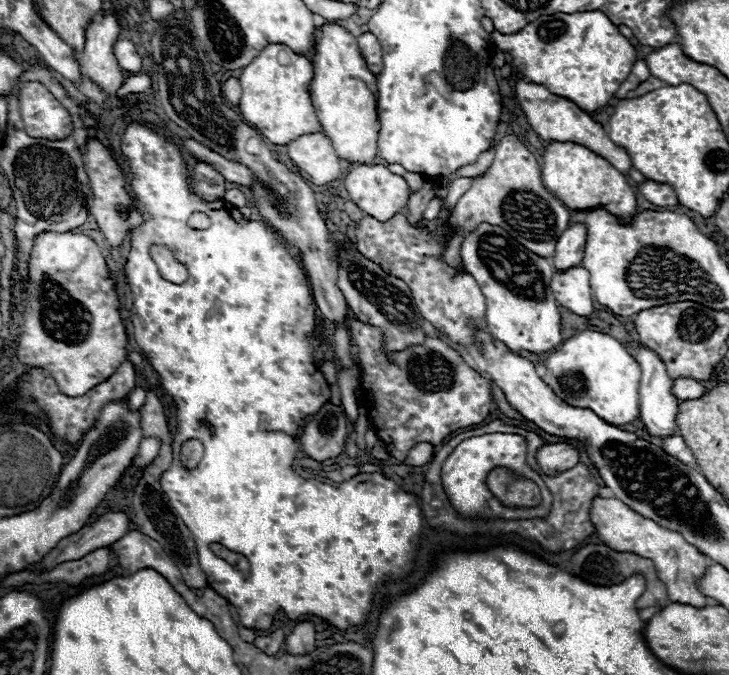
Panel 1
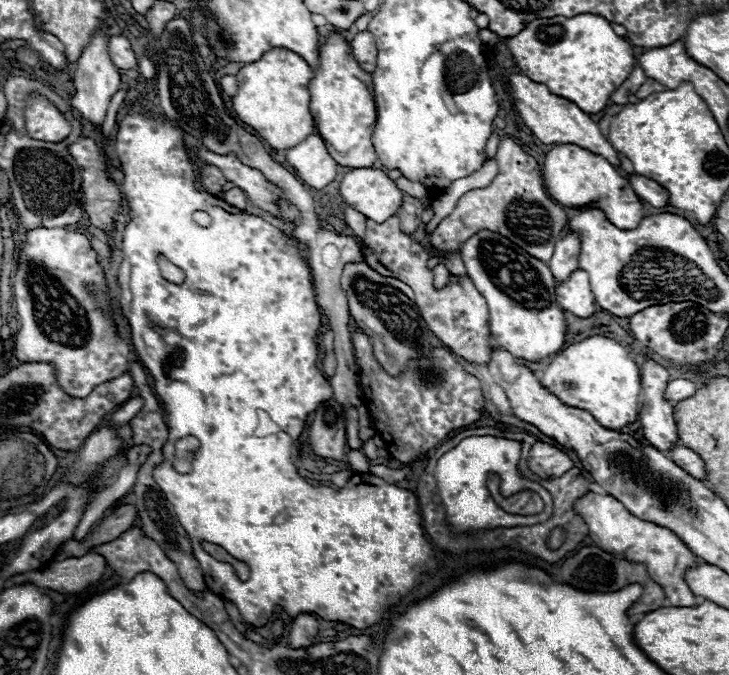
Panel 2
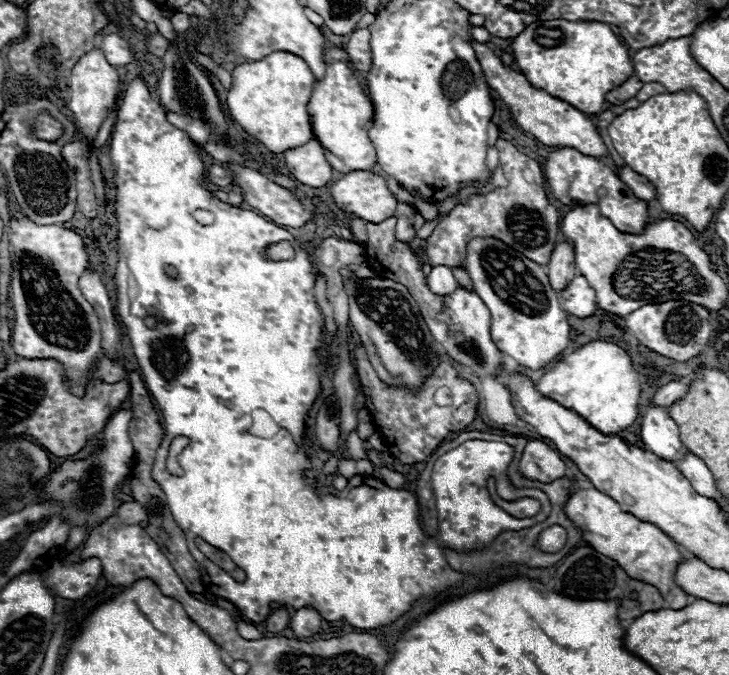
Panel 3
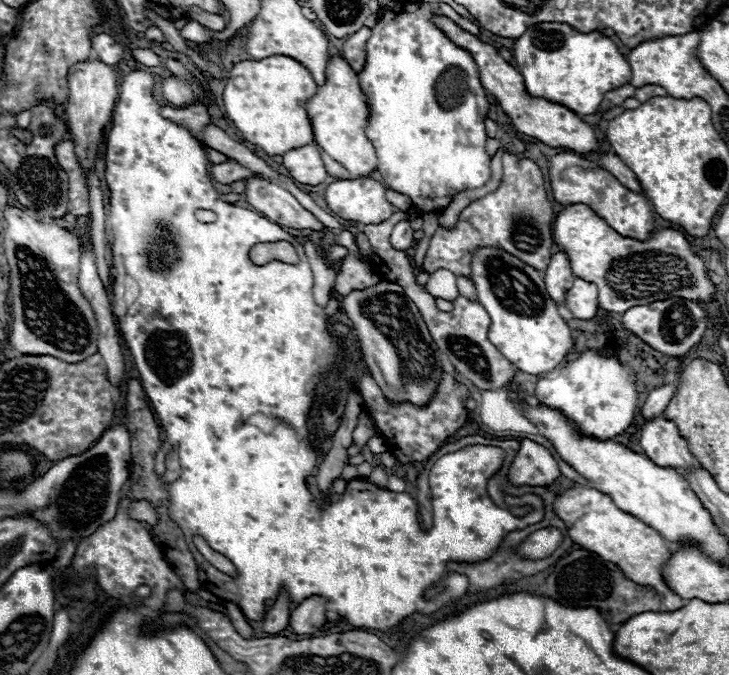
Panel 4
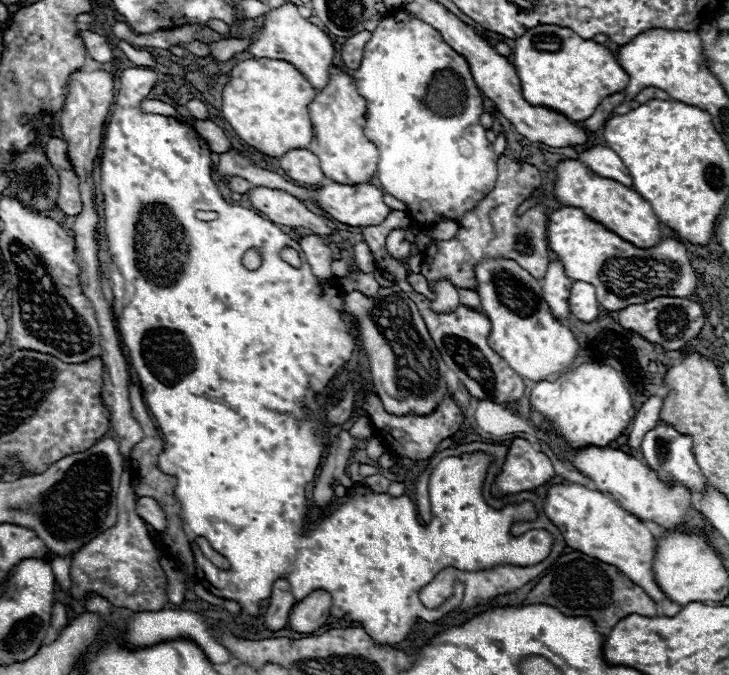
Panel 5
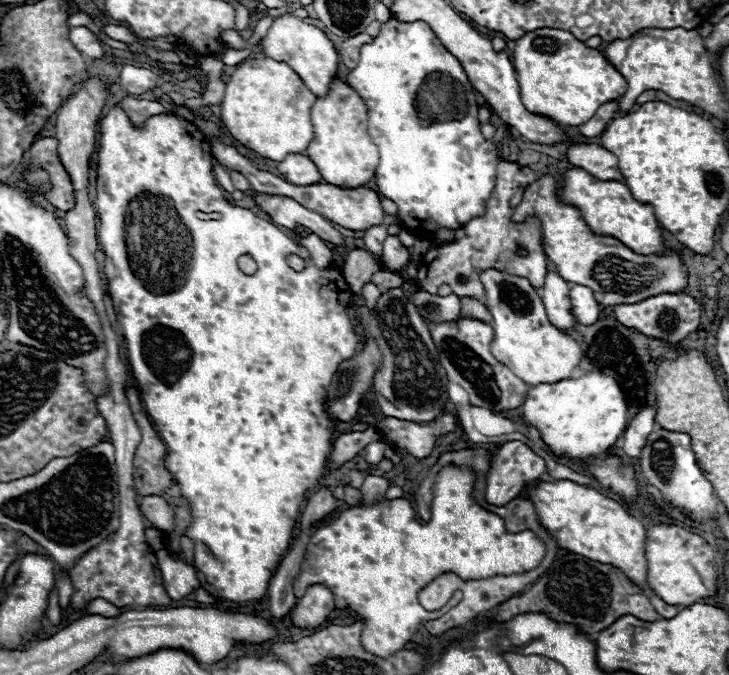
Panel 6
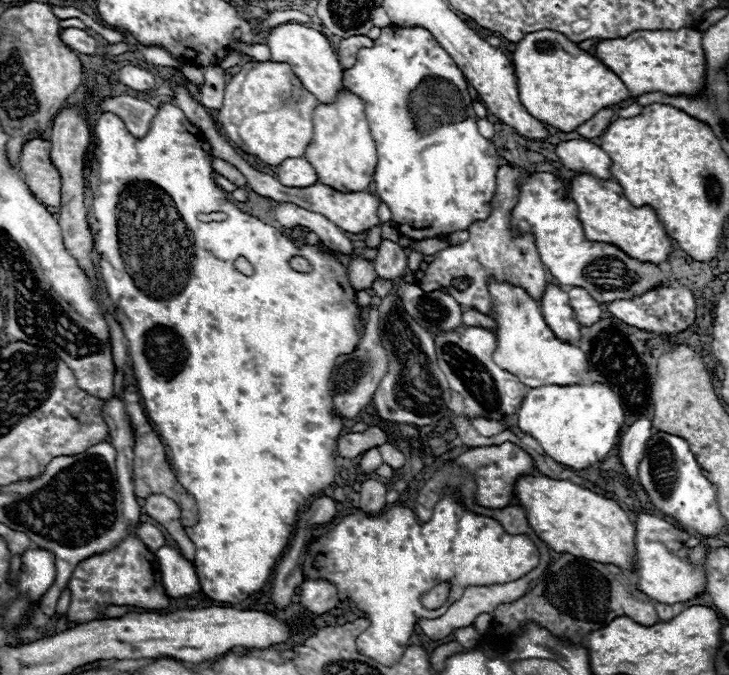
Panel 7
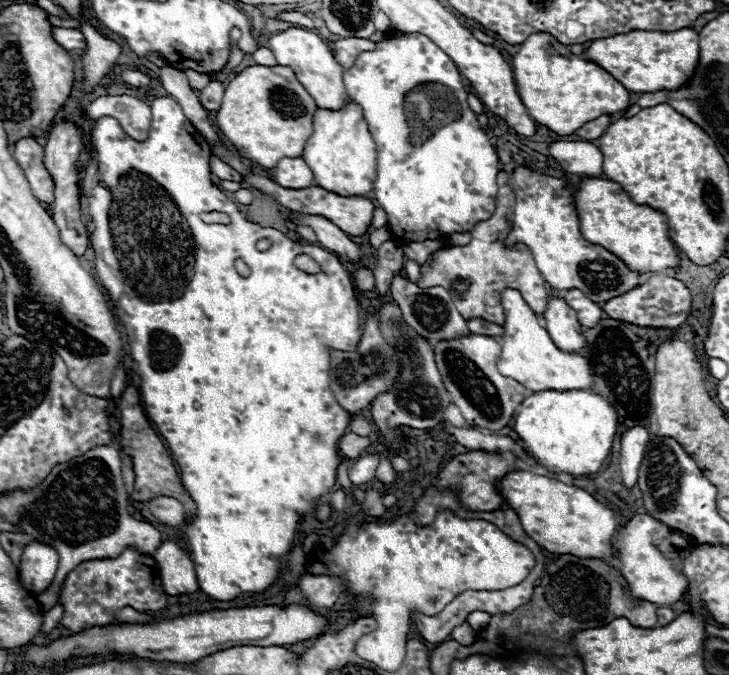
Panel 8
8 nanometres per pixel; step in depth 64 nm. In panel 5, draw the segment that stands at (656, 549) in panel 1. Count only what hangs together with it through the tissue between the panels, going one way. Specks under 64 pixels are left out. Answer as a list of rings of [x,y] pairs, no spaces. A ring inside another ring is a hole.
[[[556,484],[546,490],[546,500],[542,508],[546,518],[562,532],[570,548],[584,552],[586,556],[596,556],[606,564],[616,564],[620,572],[624,572],[634,584],[640,584],[640,588],[644,588],[644,592],[648,592],[648,596],[656,600],[656,606],[662,606],[664,602],[664,616],[674,616],[676,612],[680,612],[682,606],[670,602],[654,582],[654,534],[646,528],[640,518],[632,516],[622,506],[618,506],[614,498],[598,490],[584,488],[580,484]]]

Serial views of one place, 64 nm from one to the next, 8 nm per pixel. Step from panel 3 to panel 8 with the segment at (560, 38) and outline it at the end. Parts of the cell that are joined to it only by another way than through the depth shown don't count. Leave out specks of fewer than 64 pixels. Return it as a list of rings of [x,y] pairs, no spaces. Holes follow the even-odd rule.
[[[532,34],[512,56],[512,72],[518,96],[532,120],[560,136],[576,132],[602,114],[622,114],[632,104],[632,94],[604,68],[568,52],[548,34]]]

